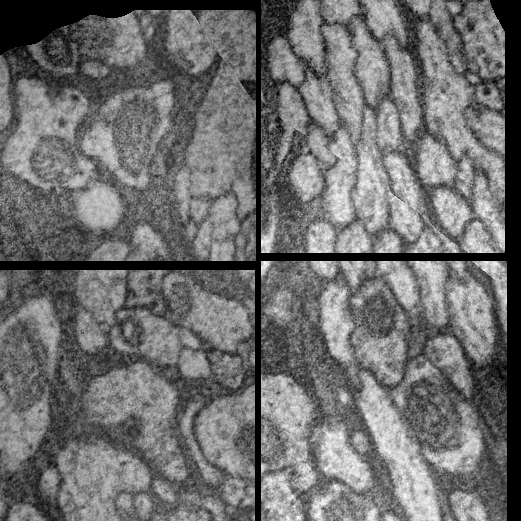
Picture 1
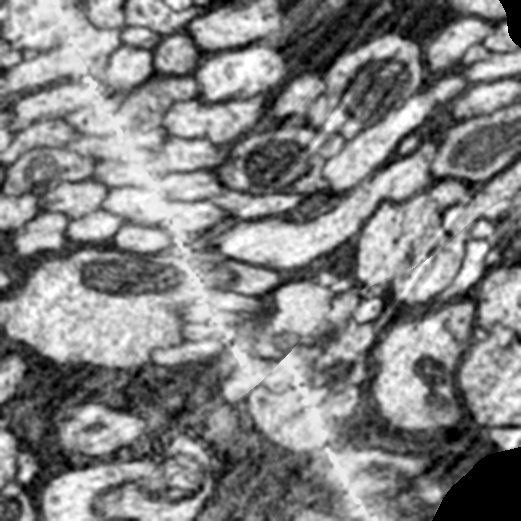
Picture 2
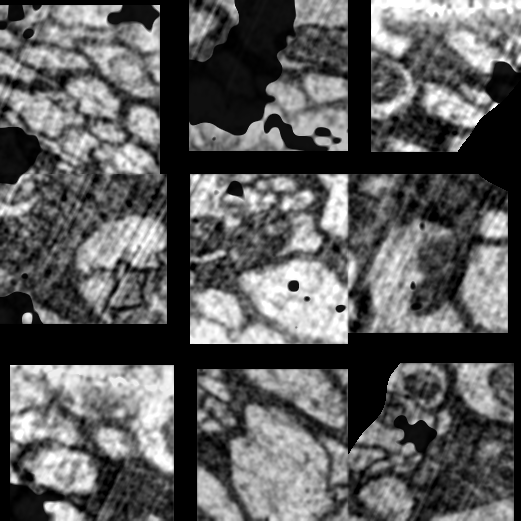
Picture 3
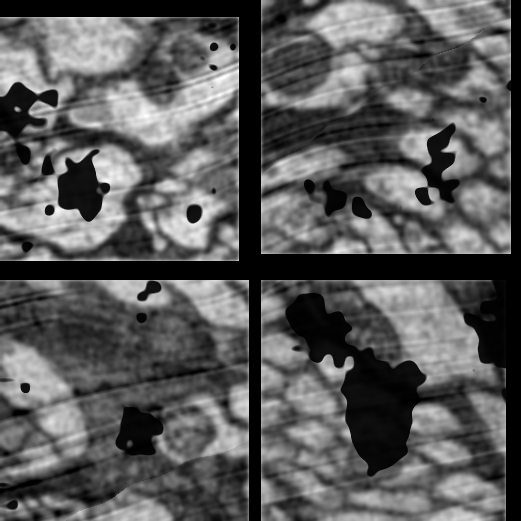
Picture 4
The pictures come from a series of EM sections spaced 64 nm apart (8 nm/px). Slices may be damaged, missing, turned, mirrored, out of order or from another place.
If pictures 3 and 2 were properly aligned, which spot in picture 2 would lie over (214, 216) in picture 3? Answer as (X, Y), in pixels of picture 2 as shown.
(172, 296)

